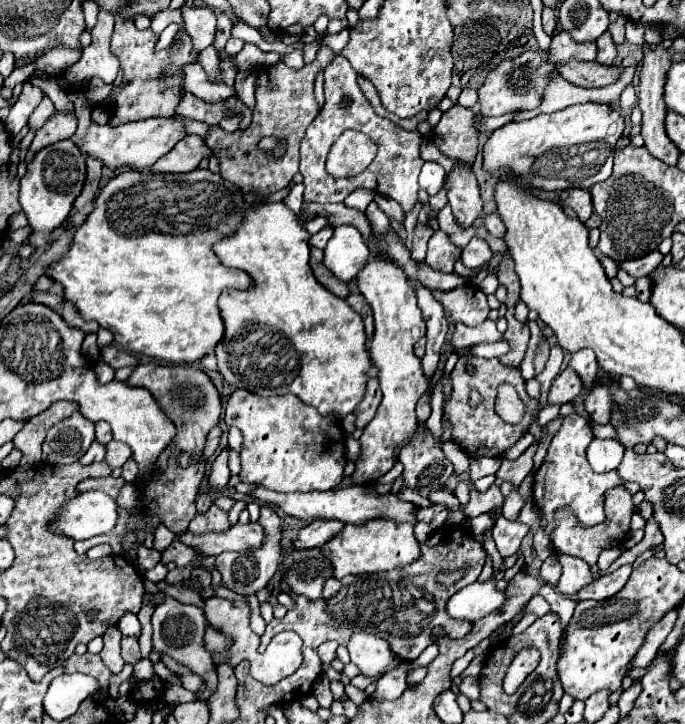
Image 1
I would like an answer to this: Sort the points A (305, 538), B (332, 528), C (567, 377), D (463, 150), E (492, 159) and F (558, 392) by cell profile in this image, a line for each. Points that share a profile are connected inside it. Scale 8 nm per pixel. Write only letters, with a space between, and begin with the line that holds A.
A B
C F
D
E

